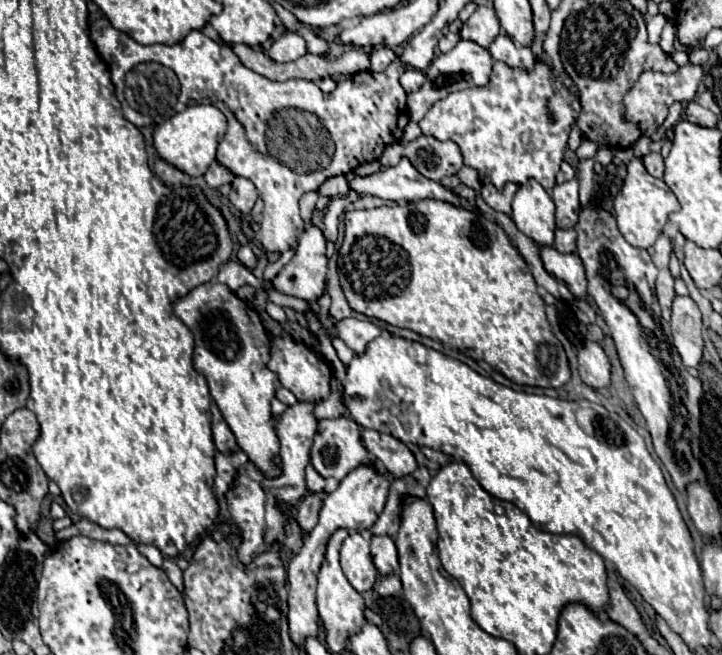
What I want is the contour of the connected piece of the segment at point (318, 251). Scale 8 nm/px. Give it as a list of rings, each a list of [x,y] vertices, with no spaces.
[[[308,226],[300,236],[296,256],[270,280],[270,284],[274,290],[278,290],[282,294],[316,302],[318,298],[324,296],[324,290],[326,290],[326,268],[328,268],[326,264],[328,264],[328,258],[326,258],[324,234],[316,226]]]

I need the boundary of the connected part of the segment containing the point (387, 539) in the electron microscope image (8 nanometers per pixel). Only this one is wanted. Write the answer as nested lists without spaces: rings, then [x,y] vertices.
[[[372,536],[370,538],[372,560],[380,574],[396,574],[398,572],[398,552],[392,536]]]

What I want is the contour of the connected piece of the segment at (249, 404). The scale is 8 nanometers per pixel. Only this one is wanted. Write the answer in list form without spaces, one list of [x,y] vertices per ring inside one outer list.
[[[208,282],[188,292],[186,298],[180,298],[174,304],[174,312],[196,338],[194,368],[206,376],[210,394],[226,424],[234,432],[240,450],[266,478],[278,478],[282,474],[278,456],[280,440],[276,432],[276,418],[270,410],[270,402],[278,388],[278,376],[266,366],[270,338],[256,310],[228,290],[228,286]]]

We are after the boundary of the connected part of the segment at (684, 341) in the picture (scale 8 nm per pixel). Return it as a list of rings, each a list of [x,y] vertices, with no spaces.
[[[676,296],[672,306],[674,346],[688,368],[696,368],[702,360],[702,314],[690,296]]]

